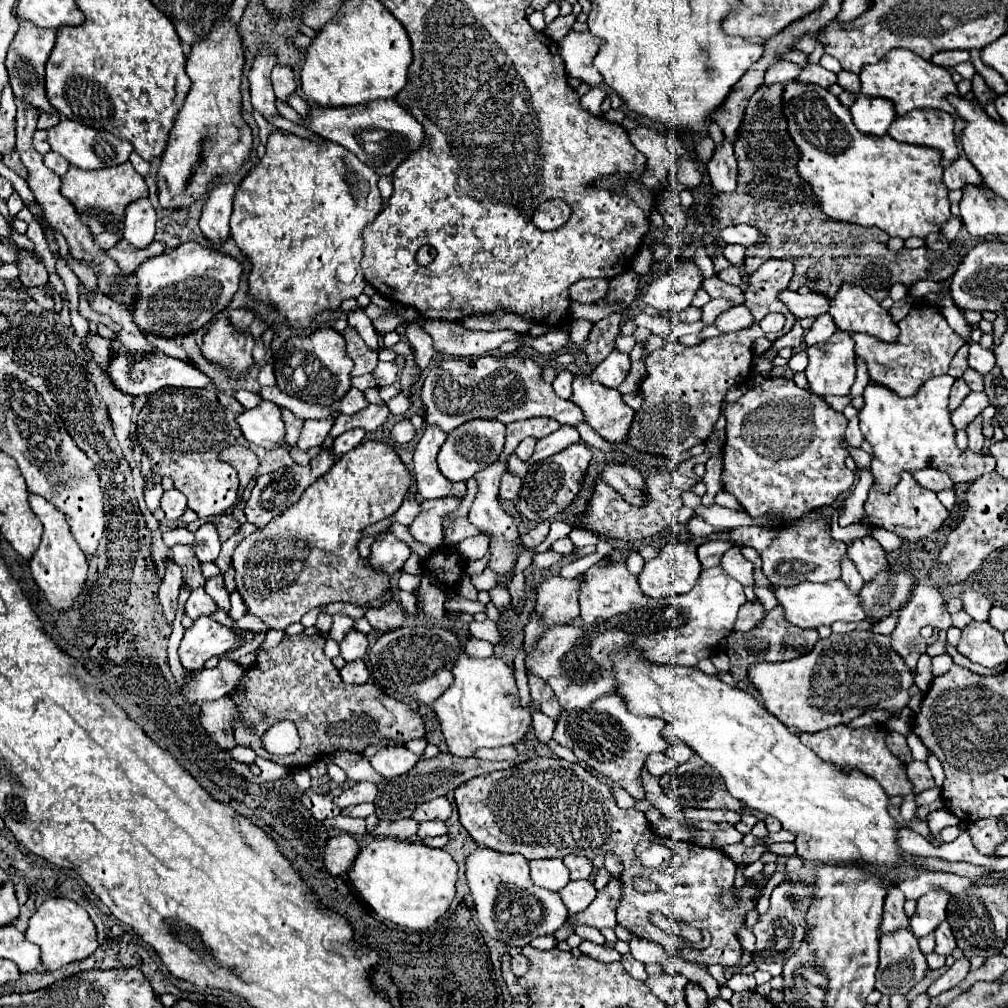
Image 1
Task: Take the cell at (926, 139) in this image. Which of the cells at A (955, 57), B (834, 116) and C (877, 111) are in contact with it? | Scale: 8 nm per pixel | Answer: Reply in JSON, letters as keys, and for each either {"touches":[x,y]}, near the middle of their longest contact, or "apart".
{"A":"apart","B":{"touches":[915,144]},"C":{"touches":[890,124]}}

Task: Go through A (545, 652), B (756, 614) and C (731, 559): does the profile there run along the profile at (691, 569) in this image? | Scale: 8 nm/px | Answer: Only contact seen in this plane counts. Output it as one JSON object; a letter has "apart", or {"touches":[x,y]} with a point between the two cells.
{"A":{"touches":[666,596]},"B":"apart","C":"apart"}

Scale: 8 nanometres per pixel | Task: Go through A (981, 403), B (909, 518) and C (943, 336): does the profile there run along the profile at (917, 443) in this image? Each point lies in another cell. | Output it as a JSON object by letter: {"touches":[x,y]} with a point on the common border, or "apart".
{"A":{"touches":[951,422]},"B":{"touches":[894,484]},"C":{"touches":[906,396]}}

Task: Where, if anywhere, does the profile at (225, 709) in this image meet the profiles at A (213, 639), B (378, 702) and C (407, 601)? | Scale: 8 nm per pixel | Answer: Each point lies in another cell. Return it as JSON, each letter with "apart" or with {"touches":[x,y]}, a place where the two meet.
{"A":"apart","B":{"touches":[236,718]},"C":"apart"}

